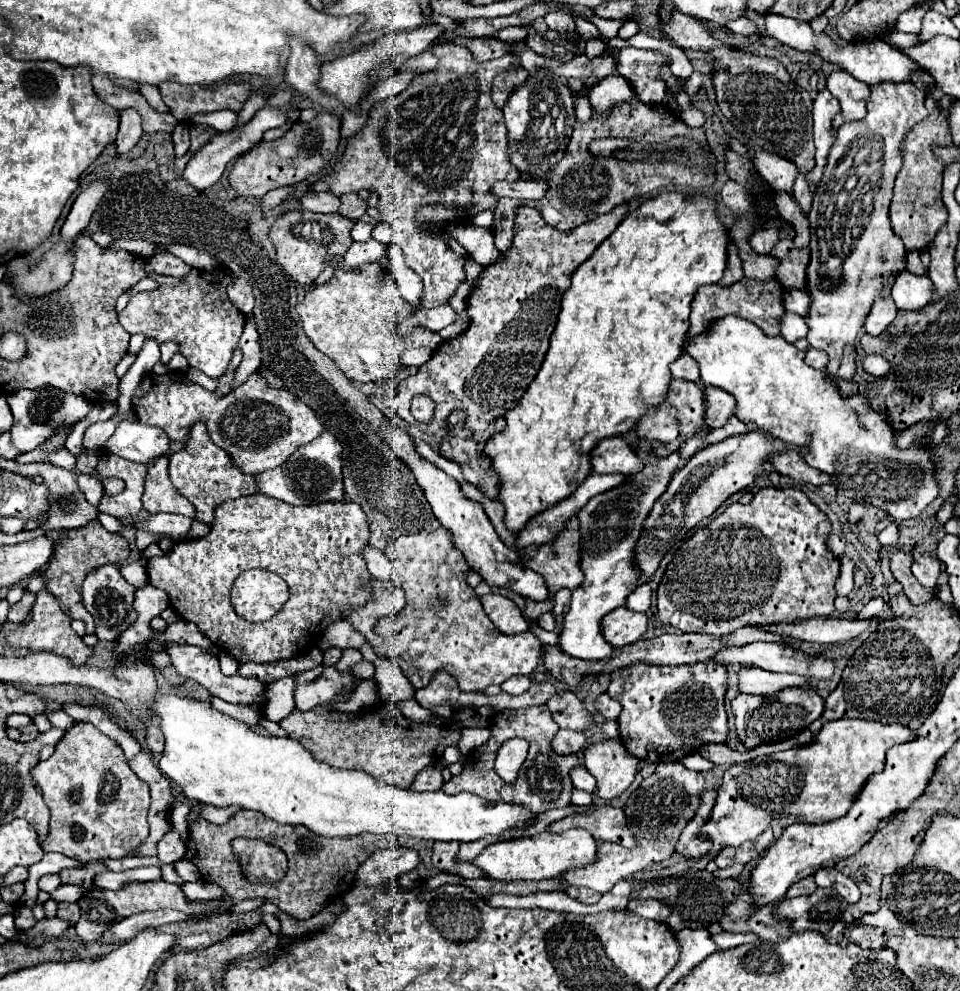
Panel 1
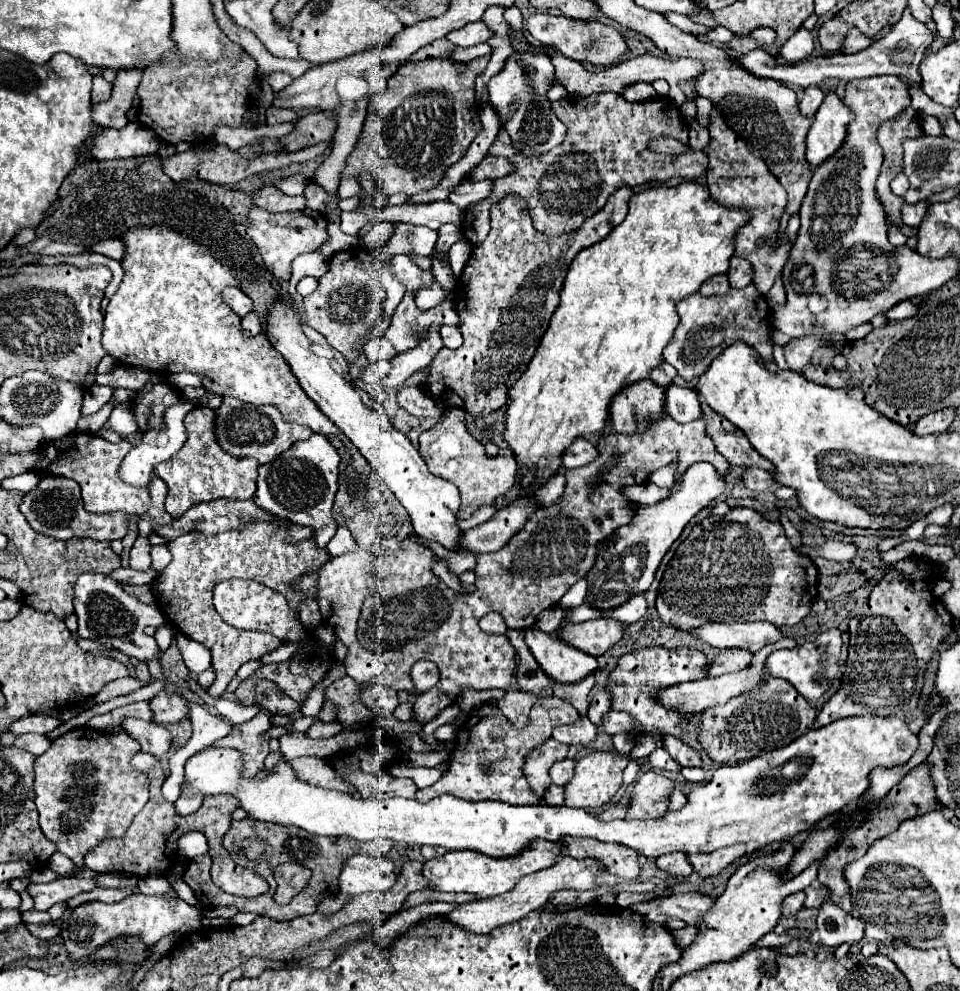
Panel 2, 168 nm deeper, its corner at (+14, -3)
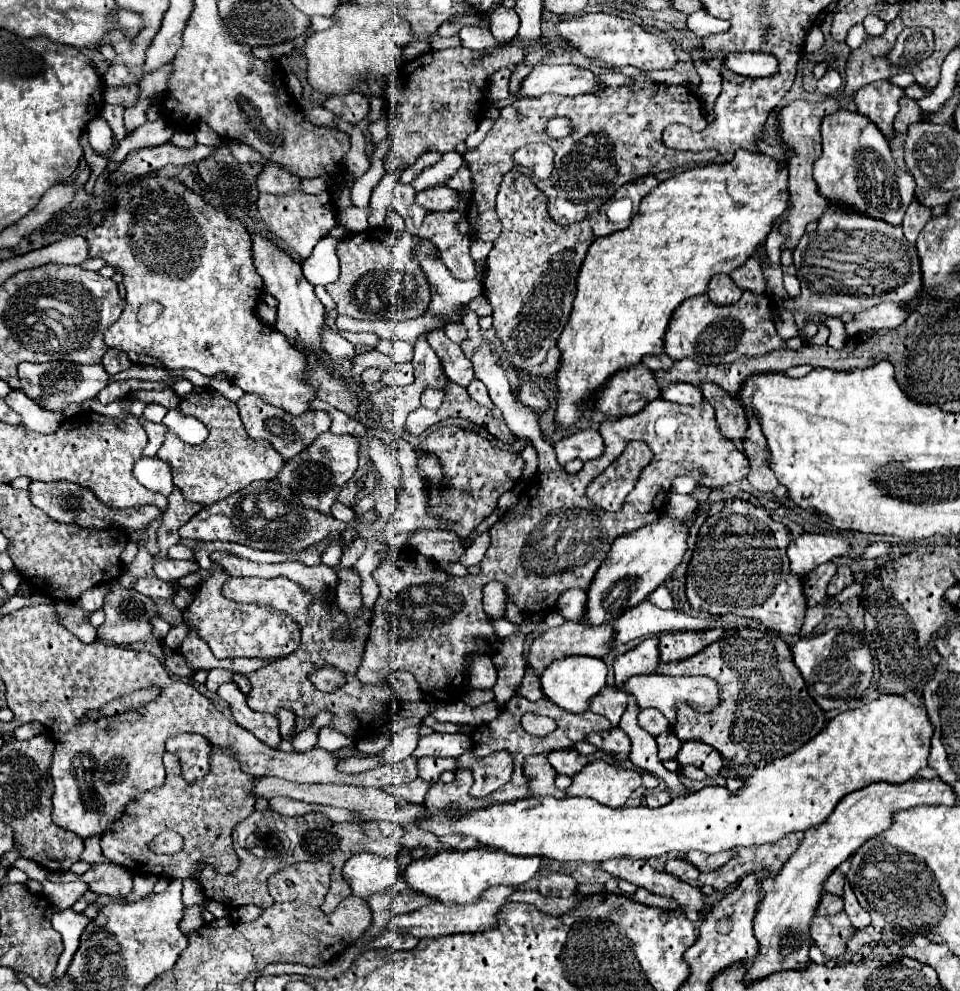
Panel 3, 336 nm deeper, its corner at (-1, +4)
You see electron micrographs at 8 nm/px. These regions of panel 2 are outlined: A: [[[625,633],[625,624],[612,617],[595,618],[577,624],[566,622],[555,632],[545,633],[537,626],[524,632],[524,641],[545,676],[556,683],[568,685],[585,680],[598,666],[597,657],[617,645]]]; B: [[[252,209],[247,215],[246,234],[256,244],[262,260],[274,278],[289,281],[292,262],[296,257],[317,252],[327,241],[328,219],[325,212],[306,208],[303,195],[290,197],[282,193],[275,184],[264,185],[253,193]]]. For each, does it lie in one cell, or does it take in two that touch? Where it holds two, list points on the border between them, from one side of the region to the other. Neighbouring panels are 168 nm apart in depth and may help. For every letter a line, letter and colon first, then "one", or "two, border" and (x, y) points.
A: two, border (556, 633), (564, 642), (595, 658)
B: two, border (253, 206), (260, 206), (272, 212), (307, 208)

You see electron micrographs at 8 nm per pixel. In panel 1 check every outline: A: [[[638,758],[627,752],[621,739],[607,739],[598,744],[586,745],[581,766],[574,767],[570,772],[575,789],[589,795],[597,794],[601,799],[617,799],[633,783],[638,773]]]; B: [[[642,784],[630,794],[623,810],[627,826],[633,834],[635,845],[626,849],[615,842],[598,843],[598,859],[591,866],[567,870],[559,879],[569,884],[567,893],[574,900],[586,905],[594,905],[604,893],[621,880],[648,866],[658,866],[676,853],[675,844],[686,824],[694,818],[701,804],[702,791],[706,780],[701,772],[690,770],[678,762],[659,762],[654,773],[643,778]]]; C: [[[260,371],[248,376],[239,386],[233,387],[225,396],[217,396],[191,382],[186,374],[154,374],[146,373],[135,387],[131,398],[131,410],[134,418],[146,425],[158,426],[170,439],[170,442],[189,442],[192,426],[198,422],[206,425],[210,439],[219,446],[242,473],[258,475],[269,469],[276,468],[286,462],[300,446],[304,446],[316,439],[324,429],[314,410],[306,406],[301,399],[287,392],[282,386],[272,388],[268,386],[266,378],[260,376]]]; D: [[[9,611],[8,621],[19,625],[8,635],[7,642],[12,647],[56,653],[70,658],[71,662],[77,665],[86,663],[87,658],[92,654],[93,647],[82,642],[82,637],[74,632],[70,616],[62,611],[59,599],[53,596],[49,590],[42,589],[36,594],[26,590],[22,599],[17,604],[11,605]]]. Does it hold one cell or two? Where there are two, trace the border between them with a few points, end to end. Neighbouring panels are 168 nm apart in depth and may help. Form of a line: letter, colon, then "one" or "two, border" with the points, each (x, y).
A: two, border (582, 763), (595, 779), (596, 792)
B: two, border (569, 885), (589, 887), (602, 894)
C: one
D: two, border (35, 594), (35, 600), (29, 616), (19, 625)

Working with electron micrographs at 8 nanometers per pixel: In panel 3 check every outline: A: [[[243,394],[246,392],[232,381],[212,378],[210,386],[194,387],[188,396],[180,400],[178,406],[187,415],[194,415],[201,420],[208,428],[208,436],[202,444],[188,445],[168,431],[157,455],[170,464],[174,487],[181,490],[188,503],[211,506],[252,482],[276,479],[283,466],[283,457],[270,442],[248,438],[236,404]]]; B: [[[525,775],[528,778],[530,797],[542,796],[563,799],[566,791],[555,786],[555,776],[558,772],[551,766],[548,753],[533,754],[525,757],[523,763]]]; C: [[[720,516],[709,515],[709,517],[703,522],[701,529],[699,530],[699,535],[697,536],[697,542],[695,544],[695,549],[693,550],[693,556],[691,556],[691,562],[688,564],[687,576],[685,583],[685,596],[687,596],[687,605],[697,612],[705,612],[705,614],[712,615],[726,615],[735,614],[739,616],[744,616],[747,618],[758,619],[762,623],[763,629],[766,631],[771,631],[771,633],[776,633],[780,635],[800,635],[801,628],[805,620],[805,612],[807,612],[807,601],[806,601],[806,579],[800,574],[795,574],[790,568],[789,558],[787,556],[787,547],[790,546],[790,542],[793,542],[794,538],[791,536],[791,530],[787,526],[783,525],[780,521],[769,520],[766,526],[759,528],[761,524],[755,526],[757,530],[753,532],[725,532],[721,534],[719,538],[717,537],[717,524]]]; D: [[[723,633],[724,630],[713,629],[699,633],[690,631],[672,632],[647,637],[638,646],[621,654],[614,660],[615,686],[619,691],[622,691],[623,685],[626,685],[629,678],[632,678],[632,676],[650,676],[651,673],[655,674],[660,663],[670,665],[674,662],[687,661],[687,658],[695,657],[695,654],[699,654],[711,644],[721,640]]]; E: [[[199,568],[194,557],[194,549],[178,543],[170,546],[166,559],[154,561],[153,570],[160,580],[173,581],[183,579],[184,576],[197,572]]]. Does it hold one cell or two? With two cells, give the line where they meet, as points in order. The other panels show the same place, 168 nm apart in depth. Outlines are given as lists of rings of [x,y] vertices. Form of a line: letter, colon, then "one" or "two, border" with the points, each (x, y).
A: two, border (209, 386), (212, 386), (235, 402)
B: one
C: one
D: two, border (658, 635), (657, 648), (660, 662)
E: two, border (167, 557), (186, 558), (195, 561)

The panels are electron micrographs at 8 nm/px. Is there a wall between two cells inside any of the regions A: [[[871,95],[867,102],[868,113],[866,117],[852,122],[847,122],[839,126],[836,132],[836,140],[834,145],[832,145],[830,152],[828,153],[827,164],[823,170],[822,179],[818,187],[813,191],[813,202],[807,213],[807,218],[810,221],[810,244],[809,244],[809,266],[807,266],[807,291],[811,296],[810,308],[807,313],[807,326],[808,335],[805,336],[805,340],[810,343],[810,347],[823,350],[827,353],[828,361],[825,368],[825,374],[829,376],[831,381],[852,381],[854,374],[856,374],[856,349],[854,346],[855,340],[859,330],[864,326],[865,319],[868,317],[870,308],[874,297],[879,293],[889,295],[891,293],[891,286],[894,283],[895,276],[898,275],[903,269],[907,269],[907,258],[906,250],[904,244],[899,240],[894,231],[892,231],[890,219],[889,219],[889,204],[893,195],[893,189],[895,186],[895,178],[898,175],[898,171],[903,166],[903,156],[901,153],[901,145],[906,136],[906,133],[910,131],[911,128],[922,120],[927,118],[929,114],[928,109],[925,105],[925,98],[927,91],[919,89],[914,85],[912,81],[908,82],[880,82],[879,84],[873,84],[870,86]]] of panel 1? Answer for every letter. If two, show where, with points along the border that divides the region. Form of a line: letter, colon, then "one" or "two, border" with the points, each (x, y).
A: one

